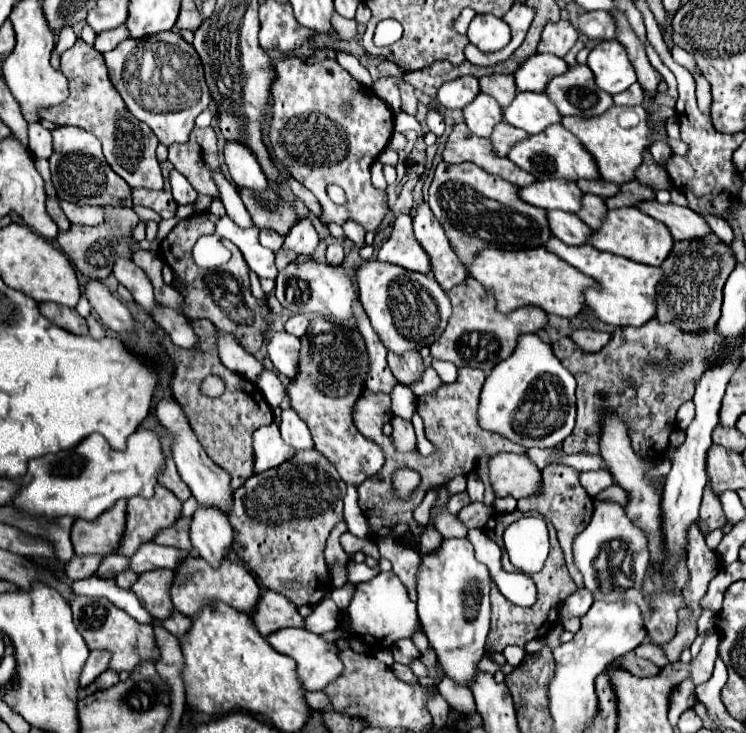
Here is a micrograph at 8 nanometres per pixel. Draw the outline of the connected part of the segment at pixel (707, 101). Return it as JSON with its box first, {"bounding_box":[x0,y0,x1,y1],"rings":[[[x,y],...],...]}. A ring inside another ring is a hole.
{"bounding_box":[695,75,711,115],"rings":[[[695,75],[695,85],[697,85],[697,101],[699,101],[699,107],[701,111],[705,111],[709,115],[711,111],[711,87],[709,87],[709,81],[703,77],[703,75]]]}

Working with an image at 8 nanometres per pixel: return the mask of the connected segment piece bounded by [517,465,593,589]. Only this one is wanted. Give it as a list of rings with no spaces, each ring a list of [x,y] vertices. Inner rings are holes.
[[[551,465],[551,467],[543,469],[543,479],[545,479],[545,489],[541,491],[541,495],[521,499],[519,505],[517,505],[517,509],[519,511],[537,511],[539,515],[543,515],[545,519],[549,519],[555,525],[557,537],[559,537],[559,543],[561,543],[561,549],[565,553],[565,561],[567,561],[569,575],[577,583],[577,587],[583,589],[583,577],[581,577],[579,569],[575,567],[573,547],[571,545],[573,545],[575,535],[581,533],[587,527],[587,523],[589,523],[589,519],[593,515],[593,499],[581,487],[581,483],[579,483],[579,471],[573,469],[573,467],[567,467],[567,465]]]

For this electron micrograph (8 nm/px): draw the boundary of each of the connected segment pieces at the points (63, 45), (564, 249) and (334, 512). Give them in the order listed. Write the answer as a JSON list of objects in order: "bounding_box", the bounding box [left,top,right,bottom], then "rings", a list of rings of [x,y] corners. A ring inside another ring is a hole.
[{"bounding_box":[55,27,77,55],"rings":[[[63,27],[58,36],[57,45],[55,45],[55,51],[61,55],[63,51],[67,51],[69,47],[72,47],[75,41],[77,41],[77,37],[75,37],[75,31],[73,31],[73,27]]]},{"bounding_box":[545,237,663,327],"rings":[[[551,237],[545,247],[551,253],[559,255],[561,259],[565,259],[575,269],[579,269],[581,273],[591,275],[601,285],[601,289],[589,289],[589,291],[585,291],[587,307],[591,307],[601,321],[605,321],[609,325],[615,325],[615,327],[625,327],[625,325],[641,327],[649,319],[655,317],[655,311],[657,311],[657,307],[655,307],[657,283],[663,277],[661,267],[651,267],[651,265],[635,263],[635,261],[619,257],[619,255],[597,251],[591,245],[571,247],[571,245],[565,245],[563,241],[559,241],[557,237]]]},{"bounding_box":[229,449,347,607],"rings":[[[315,449],[297,451],[279,467],[249,477],[245,485],[235,491],[233,511],[229,513],[229,521],[235,531],[235,553],[267,589],[285,595],[297,607],[317,605],[325,597],[325,593],[333,589],[323,549],[333,525],[343,519],[345,493],[347,483],[339,477],[335,465],[331,465],[331,461]]]}]

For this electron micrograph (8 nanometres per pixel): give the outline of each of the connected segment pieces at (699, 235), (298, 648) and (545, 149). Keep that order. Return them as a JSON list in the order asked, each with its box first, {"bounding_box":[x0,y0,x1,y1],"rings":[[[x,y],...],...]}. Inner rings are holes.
[{"bounding_box":[637,201,711,241],"rings":[[[643,201],[637,205],[643,213],[655,217],[657,221],[665,223],[669,231],[673,233],[675,239],[685,241],[685,239],[703,239],[705,235],[711,233],[709,223],[689,207],[679,207],[679,205],[661,205],[657,201]]]},{"bounding_box":[267,629,343,691],"rings":[[[285,629],[277,631],[277,635],[269,635],[267,641],[275,651],[285,653],[297,661],[299,679],[305,691],[323,691],[331,681],[335,681],[343,673],[343,663],[339,659],[339,649],[335,643],[327,643],[321,635],[311,633],[307,629]]]},{"bounding_box":[509,123,601,181],"rings":[[[561,123],[547,127],[541,135],[531,135],[529,139],[517,143],[517,147],[513,147],[513,151],[509,153],[509,159],[515,165],[519,165],[521,169],[525,169],[527,173],[535,175],[539,181],[545,181],[545,179],[567,179],[567,181],[601,179],[593,155],[583,147],[583,143],[575,135],[565,131],[565,127]]]}]

